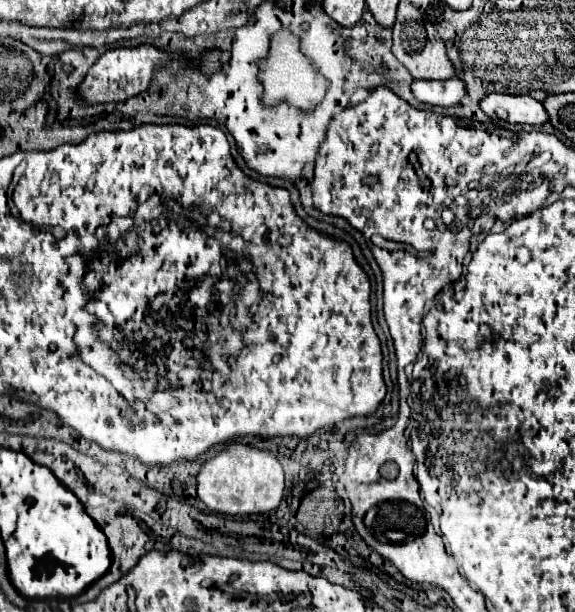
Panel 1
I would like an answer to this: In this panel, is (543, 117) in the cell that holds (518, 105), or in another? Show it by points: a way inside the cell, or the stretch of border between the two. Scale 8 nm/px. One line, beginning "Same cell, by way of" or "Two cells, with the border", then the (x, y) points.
Same cell, by way of (532, 109)

